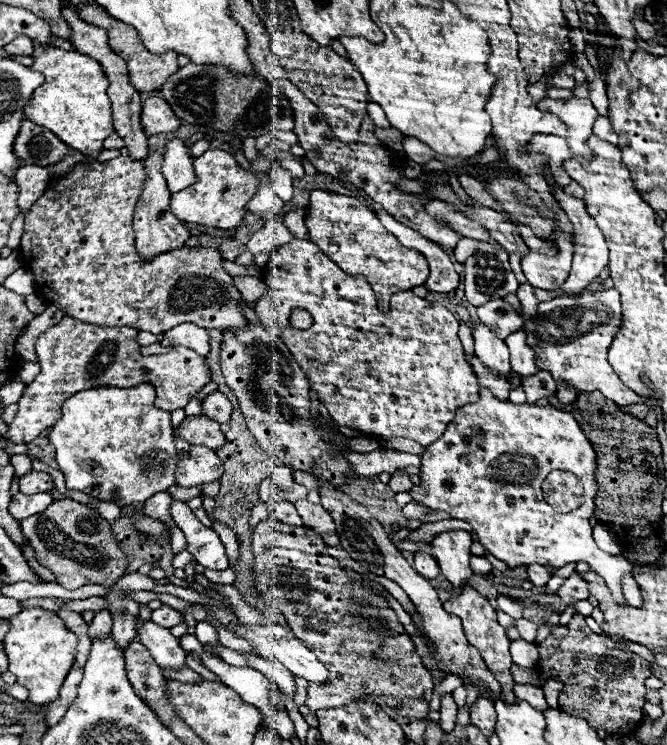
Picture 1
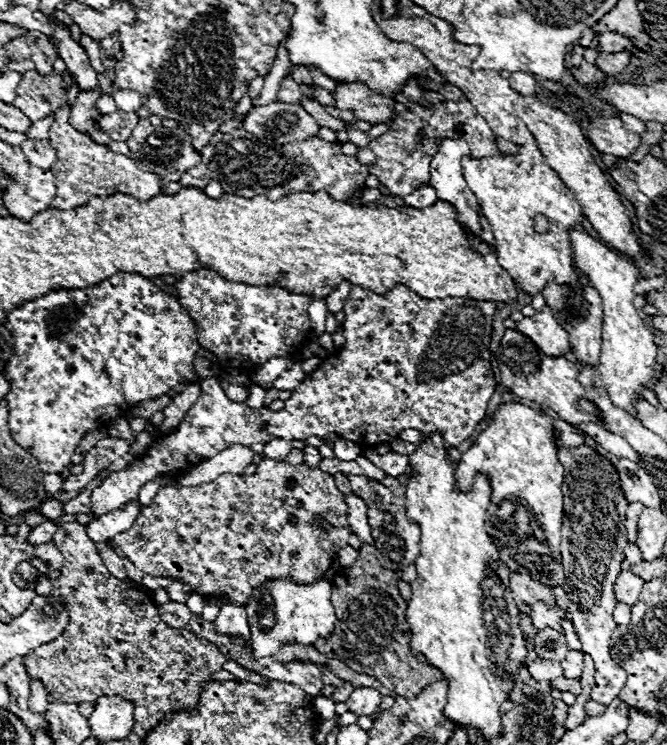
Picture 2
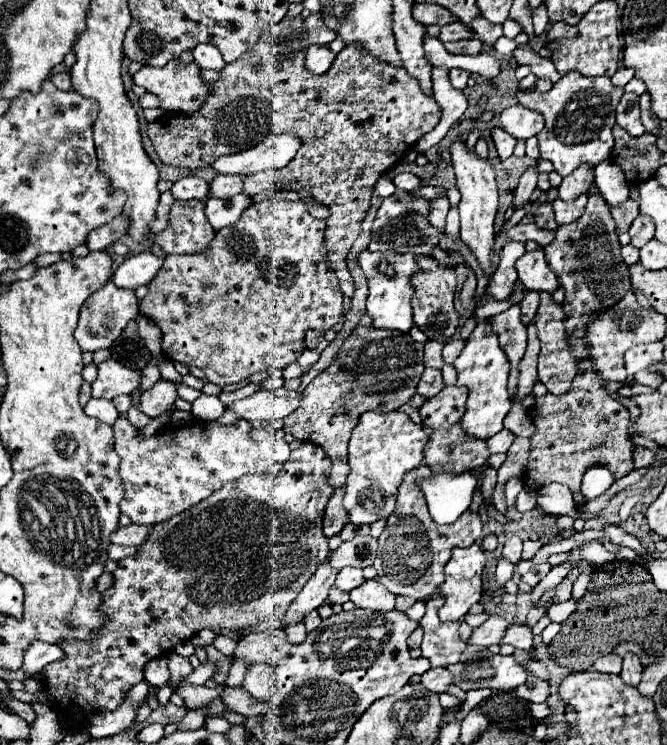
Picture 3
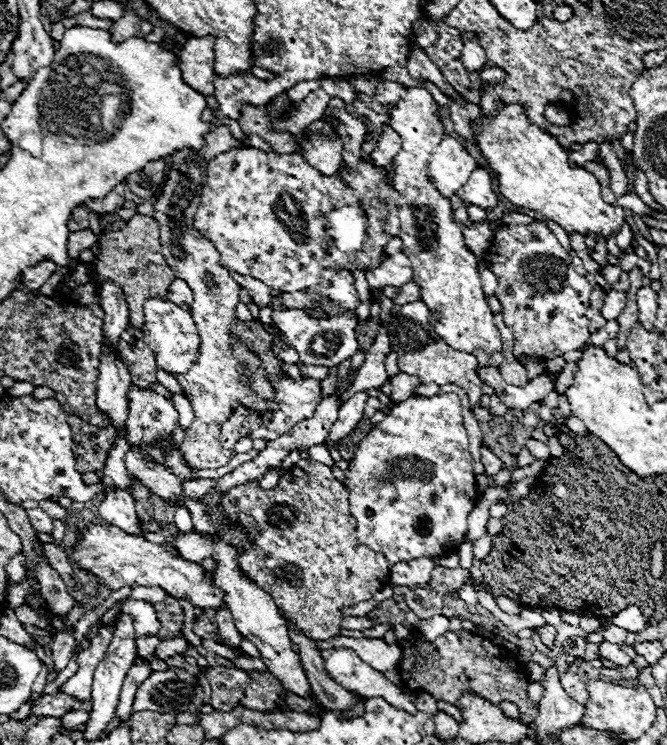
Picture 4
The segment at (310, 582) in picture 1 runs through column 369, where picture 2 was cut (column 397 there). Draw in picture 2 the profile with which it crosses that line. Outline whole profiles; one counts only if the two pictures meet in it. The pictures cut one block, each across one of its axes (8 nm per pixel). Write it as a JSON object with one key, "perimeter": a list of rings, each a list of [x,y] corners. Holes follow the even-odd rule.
{"perimeter":[[[360,546],[358,558],[350,568],[342,568],[332,580],[332,604],[336,618],[346,622],[356,636],[356,648],[346,652],[324,652],[330,658],[344,660],[352,670],[378,678],[386,688],[404,698],[418,696],[428,684],[442,680],[438,668],[428,666],[424,656],[412,656],[410,626],[406,622],[406,600],[396,586],[396,572],[380,566],[374,546]],[[348,614],[348,616],[342,616]]]}

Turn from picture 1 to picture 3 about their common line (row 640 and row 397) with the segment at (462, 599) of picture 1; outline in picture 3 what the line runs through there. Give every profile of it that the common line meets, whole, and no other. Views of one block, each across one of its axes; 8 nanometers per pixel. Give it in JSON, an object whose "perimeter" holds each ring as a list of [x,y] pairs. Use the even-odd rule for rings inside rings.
{"perimeter":[[[480,320],[466,340],[464,350],[454,360],[454,368],[457,372],[457,386],[466,386],[470,390],[468,394],[468,408],[466,414],[460,420],[460,426],[470,436],[488,440],[496,432],[502,430],[504,416],[512,408],[512,398],[508,394],[508,374],[510,374],[510,362],[504,354],[504,350],[498,344],[498,334],[492,330],[492,320]]]}

